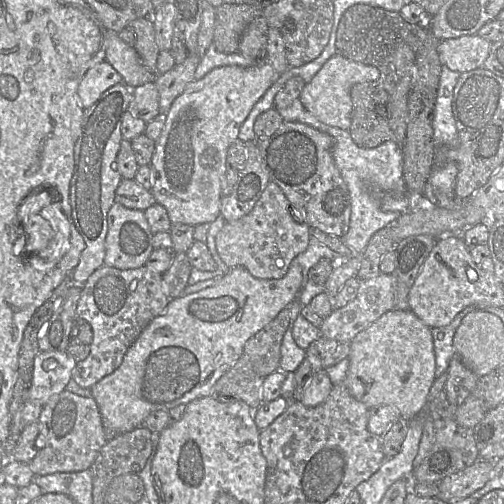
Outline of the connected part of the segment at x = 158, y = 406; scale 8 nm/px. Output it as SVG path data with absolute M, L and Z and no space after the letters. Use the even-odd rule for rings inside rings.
M295 258L286 275L280 279L258 279L245 268L234 267L216 285L170 299L165 311L155 317L129 347L121 365L90 388L107 433L116 435L132 431L154 411L169 411L211 395L215 383L244 354L246 342L288 307L302 287L302 269Z

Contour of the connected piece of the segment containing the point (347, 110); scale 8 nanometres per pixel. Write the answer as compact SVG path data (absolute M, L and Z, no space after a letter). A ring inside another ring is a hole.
M335 54L325 62L311 81L305 84L299 100L319 121L349 131L353 111L351 88L358 83L376 81L379 77L380 71L375 66L358 63Z

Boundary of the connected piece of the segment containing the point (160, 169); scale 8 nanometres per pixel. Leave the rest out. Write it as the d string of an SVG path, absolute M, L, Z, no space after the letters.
M262 59L248 67L221 66L203 78L192 81L172 103L165 115L165 124L151 159L152 188L155 203L162 205L172 224L197 226L211 224L220 216L221 190L226 173L227 153L238 138L240 128L254 105L280 76L273 66Z

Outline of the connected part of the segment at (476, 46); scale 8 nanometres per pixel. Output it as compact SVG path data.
M478 34L451 38L439 42L437 51L442 65L459 73L481 68L491 43Z

